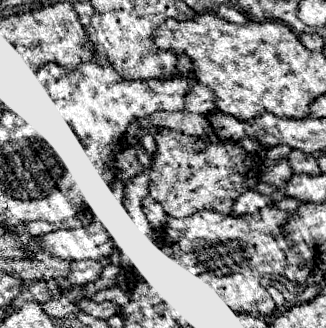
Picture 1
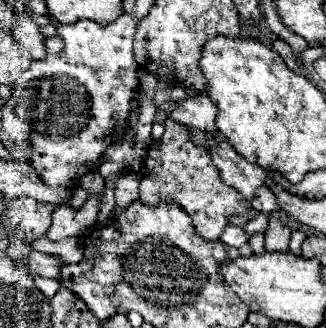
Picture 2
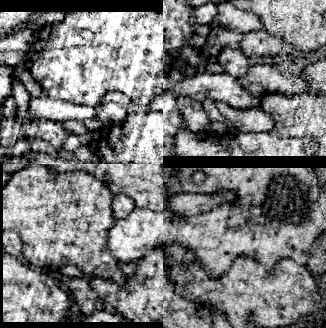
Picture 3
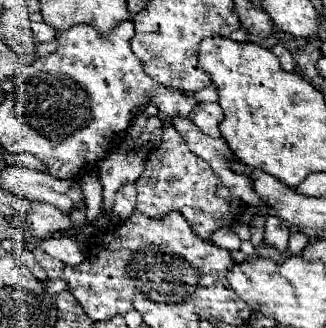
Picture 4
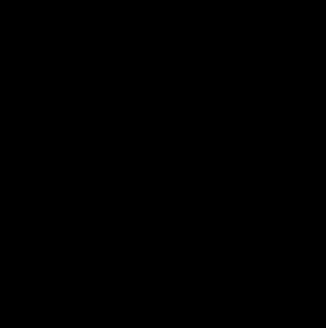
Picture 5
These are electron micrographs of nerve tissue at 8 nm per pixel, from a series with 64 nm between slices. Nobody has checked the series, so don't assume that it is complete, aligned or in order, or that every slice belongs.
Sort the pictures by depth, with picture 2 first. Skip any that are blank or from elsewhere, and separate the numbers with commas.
2, 4, 1, 3

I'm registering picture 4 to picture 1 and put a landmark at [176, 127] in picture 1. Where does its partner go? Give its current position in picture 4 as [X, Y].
[182, 139]

